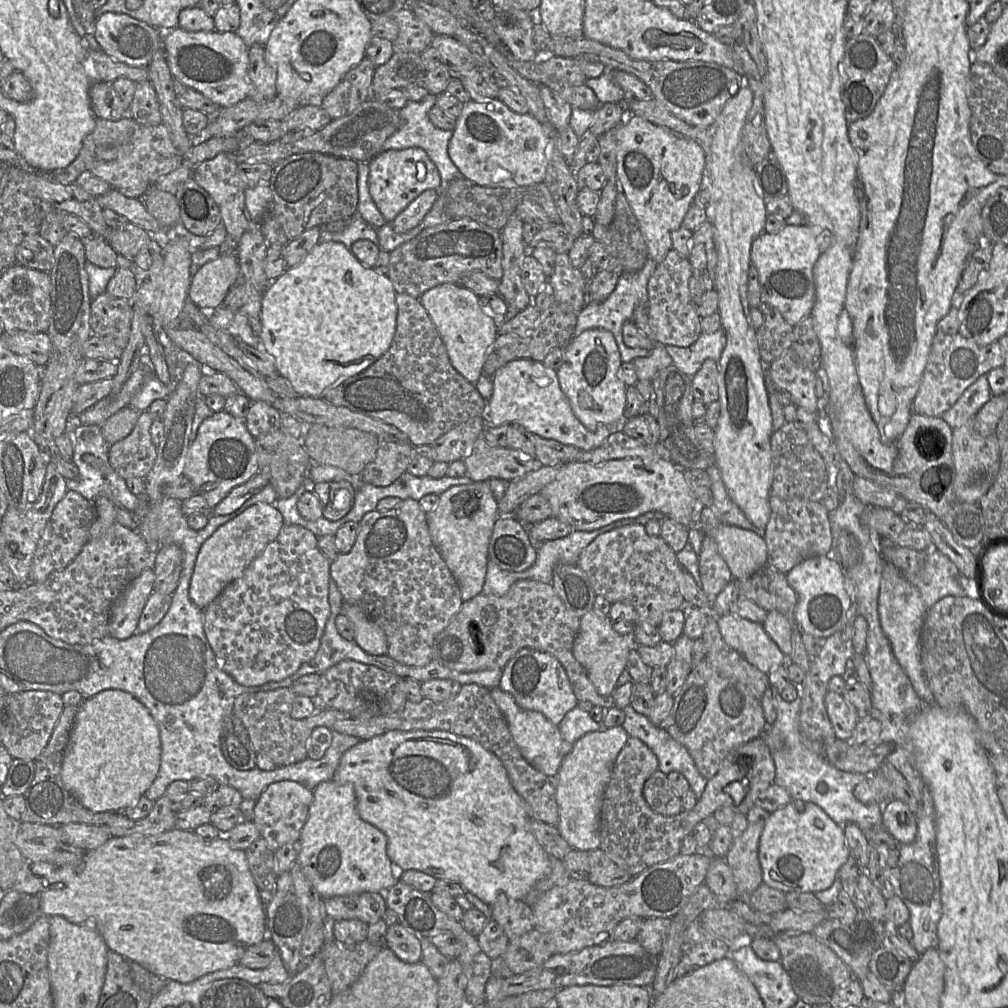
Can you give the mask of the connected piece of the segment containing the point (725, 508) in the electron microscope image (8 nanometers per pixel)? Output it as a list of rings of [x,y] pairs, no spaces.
[[[712,465],[705,471],[711,480],[713,503],[710,507],[713,508],[718,520],[726,525],[751,530],[759,536],[764,537],[765,529],[756,528],[729,497],[718,467],[716,465]]]

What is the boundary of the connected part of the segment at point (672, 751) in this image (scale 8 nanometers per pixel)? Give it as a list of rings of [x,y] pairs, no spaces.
[[[630,705],[622,710],[625,714],[622,727],[628,735],[640,739],[655,753],[660,771],[666,775],[671,771],[683,774],[698,800],[708,779],[698,771],[687,748],[675,740],[666,729],[654,725],[647,716],[636,712]]]

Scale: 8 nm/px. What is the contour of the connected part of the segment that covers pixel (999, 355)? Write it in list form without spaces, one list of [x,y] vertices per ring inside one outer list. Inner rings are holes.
[[[936,332],[918,392],[913,401],[915,414],[941,417],[961,397],[964,391],[980,376],[989,371],[1003,368],[1003,350],[998,342],[980,346],[960,333],[949,335]]]

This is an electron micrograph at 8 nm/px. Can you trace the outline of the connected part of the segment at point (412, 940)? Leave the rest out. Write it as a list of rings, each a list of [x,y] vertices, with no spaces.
[[[400,922],[388,926],[387,947],[406,963],[422,960],[422,944],[418,936],[407,930]]]

